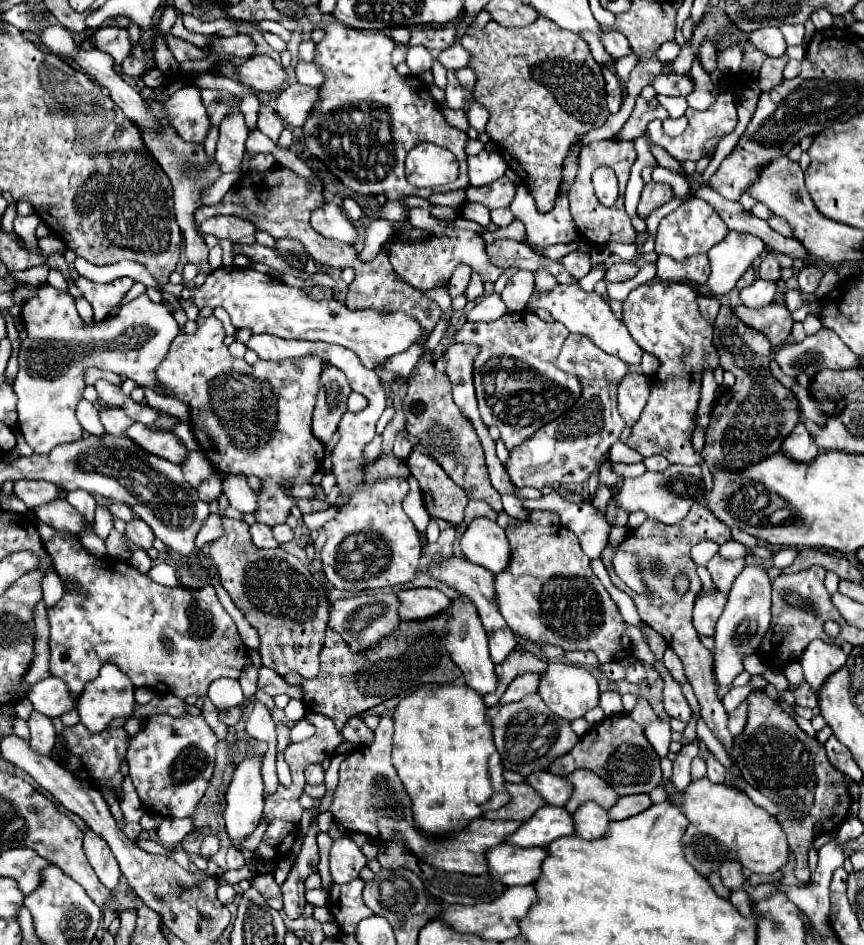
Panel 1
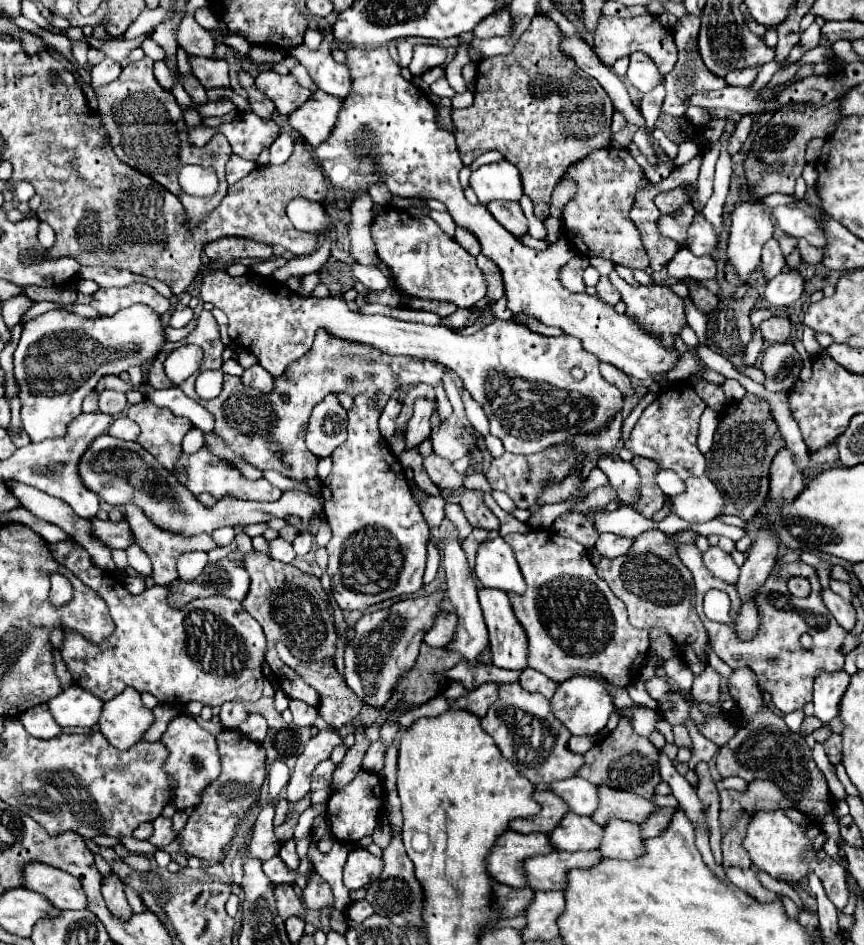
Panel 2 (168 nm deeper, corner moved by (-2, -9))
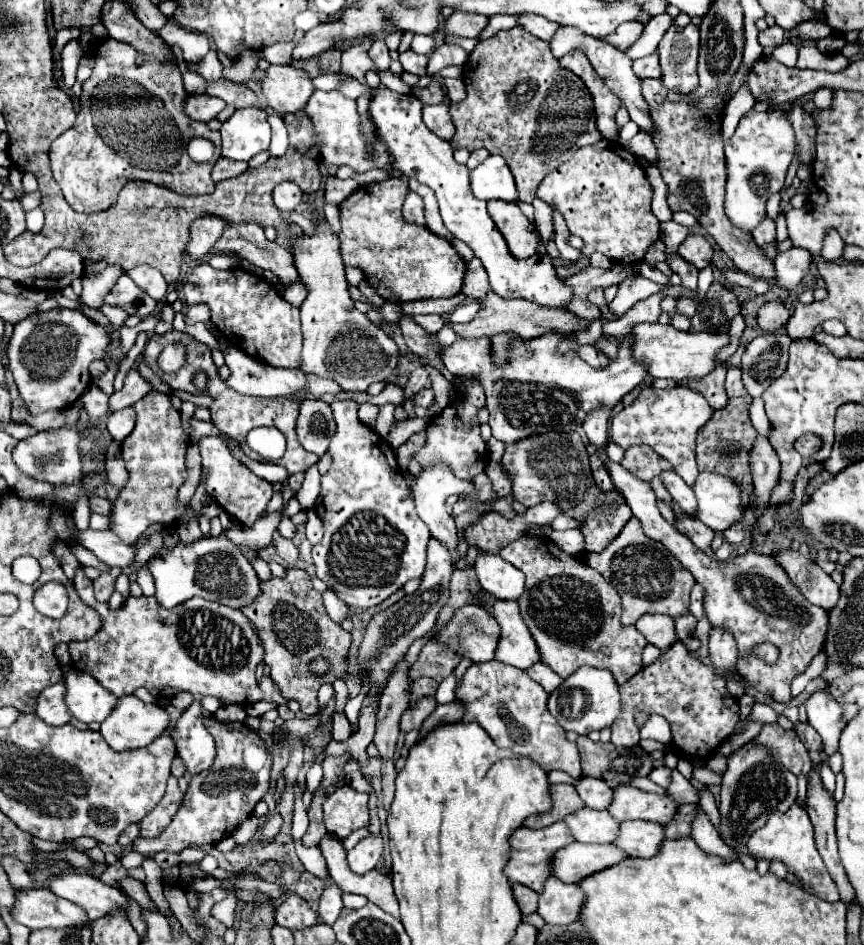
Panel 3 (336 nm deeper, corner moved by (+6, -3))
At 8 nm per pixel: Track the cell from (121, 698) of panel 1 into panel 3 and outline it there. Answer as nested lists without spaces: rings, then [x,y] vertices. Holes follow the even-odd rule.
[[[126,695],[120,699],[112,715],[102,723],[100,733],[112,749],[126,751],[126,749],[140,749],[140,747],[150,745],[166,729],[170,729],[170,715],[166,713],[166,709],[162,709],[156,703],[144,703],[134,695]]]

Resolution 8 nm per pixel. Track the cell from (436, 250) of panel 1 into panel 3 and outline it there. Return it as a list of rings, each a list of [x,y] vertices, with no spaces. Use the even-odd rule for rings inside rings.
[[[386,179],[358,187],[346,197],[340,209],[340,241],[344,265],[356,267],[384,301],[406,303],[420,299],[454,297],[460,293],[466,261],[456,253],[450,241],[438,237],[426,227],[408,225],[402,219],[402,203],[408,195],[408,183]]]

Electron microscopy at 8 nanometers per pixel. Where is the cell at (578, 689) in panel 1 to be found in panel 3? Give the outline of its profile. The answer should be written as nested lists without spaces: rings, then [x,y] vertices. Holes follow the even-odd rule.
[[[580,667],[574,675],[562,681],[562,685],[550,693],[548,711],[564,727],[564,731],[574,731],[578,735],[588,735],[590,731],[600,731],[612,727],[620,715],[620,691],[618,683],[606,669]]]

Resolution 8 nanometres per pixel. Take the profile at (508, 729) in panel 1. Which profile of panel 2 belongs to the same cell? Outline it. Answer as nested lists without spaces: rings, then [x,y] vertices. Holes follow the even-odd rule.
[[[518,681],[500,683],[500,697],[482,719],[482,729],[530,783],[552,783],[574,777],[584,763],[582,755],[568,749],[570,731],[552,715],[548,699],[544,695],[524,691]]]

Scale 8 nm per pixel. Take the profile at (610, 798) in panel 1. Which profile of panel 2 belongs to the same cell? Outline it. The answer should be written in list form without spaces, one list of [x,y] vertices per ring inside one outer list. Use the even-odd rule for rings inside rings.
[[[598,787],[598,795],[600,795],[600,803],[598,803],[598,809],[592,813],[592,819],[596,819],[596,823],[600,823],[600,825],[612,817],[640,823],[656,807],[654,801],[642,799],[640,795],[634,795],[630,791],[616,791],[610,787]]]

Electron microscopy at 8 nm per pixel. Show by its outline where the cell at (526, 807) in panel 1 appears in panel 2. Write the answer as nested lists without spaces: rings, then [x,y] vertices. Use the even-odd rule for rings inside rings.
[[[536,791],[534,793],[534,799],[540,803],[542,811],[540,815],[534,815],[534,817],[526,817],[526,819],[512,819],[512,823],[508,825],[512,831],[518,831],[518,833],[548,833],[552,831],[560,819],[568,813],[568,807],[566,803],[550,793],[550,791]]]

